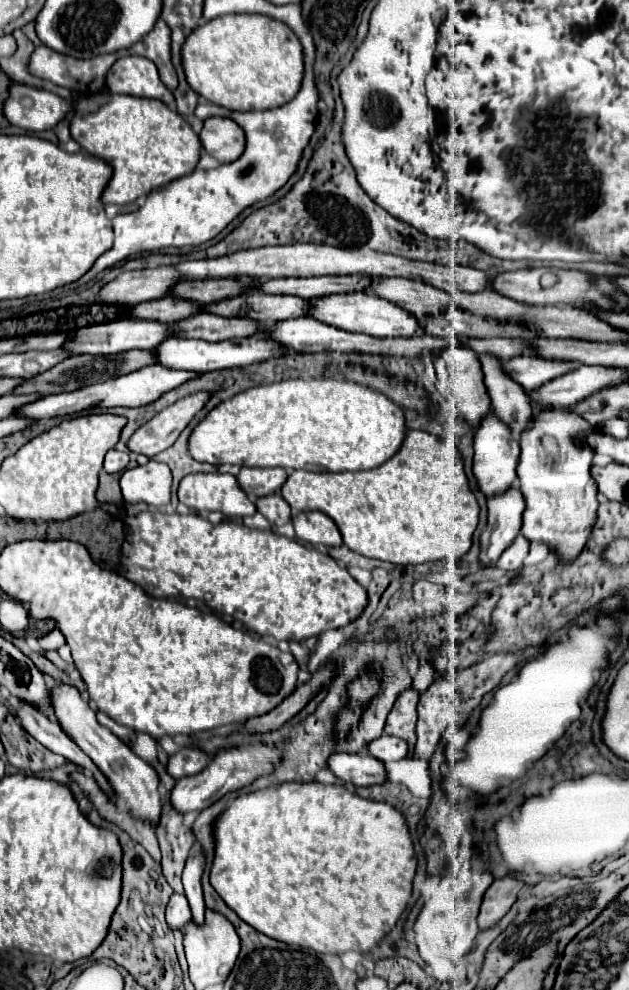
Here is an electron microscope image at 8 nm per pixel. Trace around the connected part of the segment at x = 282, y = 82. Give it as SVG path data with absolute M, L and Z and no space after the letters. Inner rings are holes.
M222 15L198 29L182 47L190 87L232 111L274 109L290 103L302 87L304 51L296 33L268 15Z

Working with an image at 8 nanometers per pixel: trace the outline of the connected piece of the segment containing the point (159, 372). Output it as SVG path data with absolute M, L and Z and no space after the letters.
M150 365L146 369L138 369L134 373L114 377L114 379L110 379L106 383L82 387L82 389L72 391L72 393L48 395L48 397L44 397L44 401L34 401L30 405L24 405L18 411L18 415L34 417L34 421L38 421L38 419L50 419L50 417L56 417L56 415L80 413L84 409L94 409L94 407L142 407L142 405L154 403L164 393L168 393L168 391L172 391L172 389L176 389L176 387L180 387L186 381L192 381L196 377L200 377L200 373L182 371L182 369L170 369L170 367L164 367L164 365Z

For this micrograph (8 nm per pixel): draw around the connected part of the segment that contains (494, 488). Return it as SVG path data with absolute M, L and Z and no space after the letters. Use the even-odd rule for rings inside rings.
M490 413L482 421L482 425L478 427L476 437L474 437L474 469L472 471L474 471L480 493L484 493L488 499L506 493L516 479L518 461L520 461L518 441L514 441L510 429L506 425L502 425L502 421L498 421L494 417L494 413Z

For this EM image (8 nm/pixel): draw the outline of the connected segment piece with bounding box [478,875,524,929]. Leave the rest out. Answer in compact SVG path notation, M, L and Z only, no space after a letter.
M510 875L502 877L502 879L494 879L494 883L484 893L484 899L480 905L480 915L478 915L480 929L488 929L496 921L500 921L510 911L510 907L516 901L518 891L522 887L524 887L524 883Z

